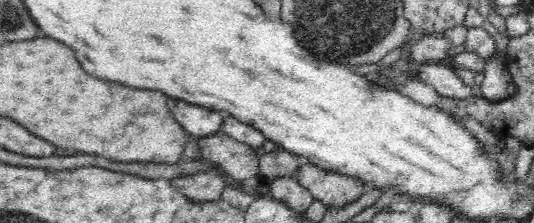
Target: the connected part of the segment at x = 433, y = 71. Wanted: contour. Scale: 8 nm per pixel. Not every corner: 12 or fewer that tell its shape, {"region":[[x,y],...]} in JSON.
{"region":[[418,64],[419,80],[440,96],[465,100],[474,87],[451,64]]}

